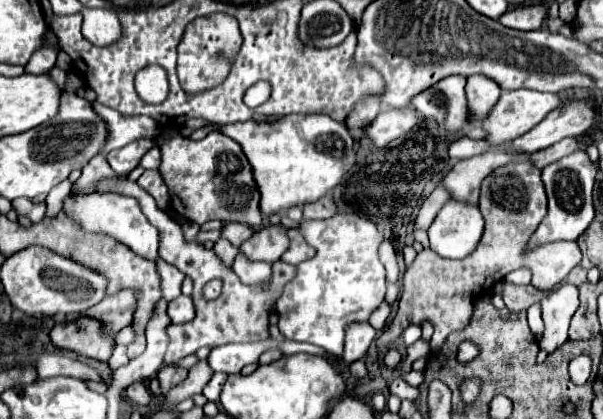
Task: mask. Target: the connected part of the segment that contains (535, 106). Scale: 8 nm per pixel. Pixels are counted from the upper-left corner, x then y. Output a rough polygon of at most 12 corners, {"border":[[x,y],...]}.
{"border":[[504,90],[482,126],[490,142],[518,138],[562,98]]}

